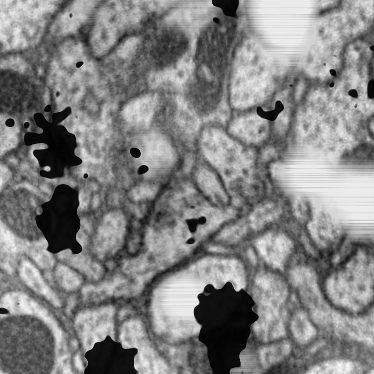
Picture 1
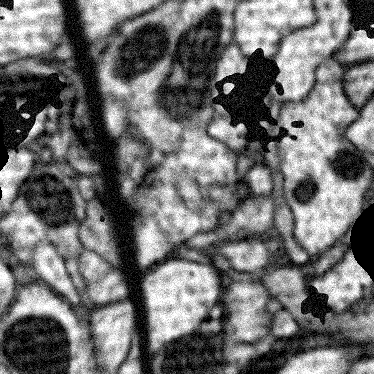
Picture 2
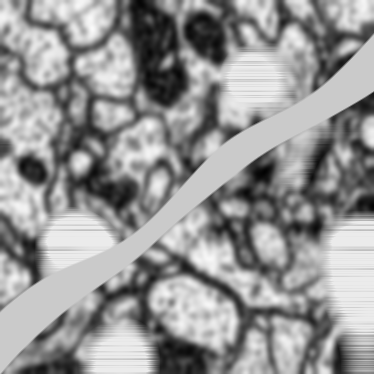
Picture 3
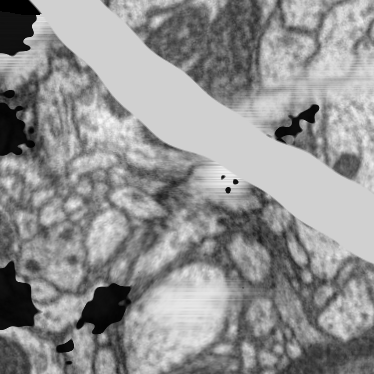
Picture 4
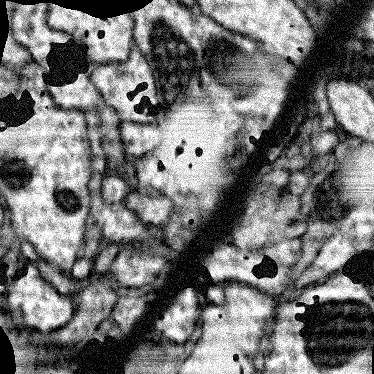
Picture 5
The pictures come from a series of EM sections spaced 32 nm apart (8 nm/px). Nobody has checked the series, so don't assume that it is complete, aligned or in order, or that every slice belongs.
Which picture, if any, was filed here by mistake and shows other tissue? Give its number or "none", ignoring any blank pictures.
none

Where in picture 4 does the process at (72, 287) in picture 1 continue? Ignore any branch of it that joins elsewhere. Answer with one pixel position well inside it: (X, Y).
(42, 291)

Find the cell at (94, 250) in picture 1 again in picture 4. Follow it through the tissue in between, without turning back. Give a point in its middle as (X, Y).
(108, 231)

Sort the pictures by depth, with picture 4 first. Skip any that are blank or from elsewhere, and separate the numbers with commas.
4, 5, 2, 3, 1

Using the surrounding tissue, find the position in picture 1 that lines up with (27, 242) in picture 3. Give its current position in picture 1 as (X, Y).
(328, 251)

